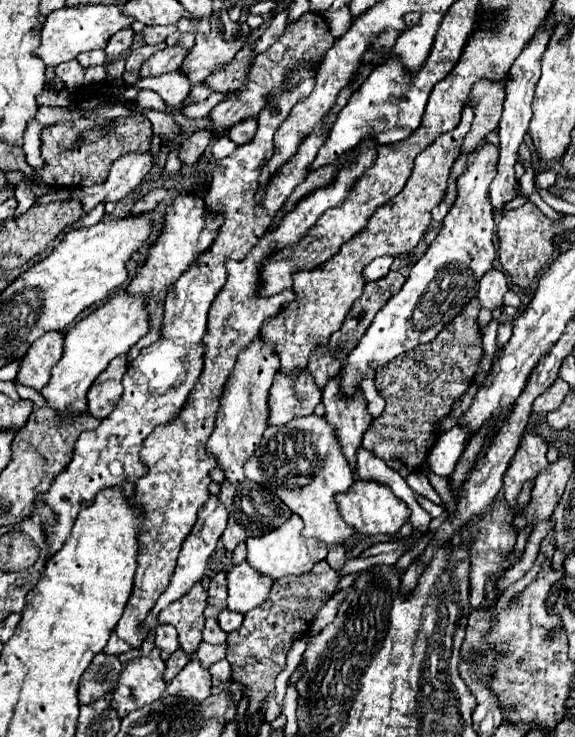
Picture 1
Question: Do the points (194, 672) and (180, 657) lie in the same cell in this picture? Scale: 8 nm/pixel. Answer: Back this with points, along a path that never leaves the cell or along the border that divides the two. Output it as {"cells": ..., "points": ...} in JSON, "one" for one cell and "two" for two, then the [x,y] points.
{"cells":"two","points":[[166,683],[169,683],[171,682],[171,680],[174,680],[175,676],[183,668],[185,668],[185,666],[192,660],[192,657]]}

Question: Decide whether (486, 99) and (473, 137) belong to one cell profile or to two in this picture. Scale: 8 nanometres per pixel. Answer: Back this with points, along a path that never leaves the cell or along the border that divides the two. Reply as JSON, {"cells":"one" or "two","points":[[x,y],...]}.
{"cells":"one","points":[[480,118]]}

